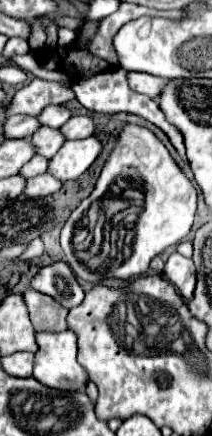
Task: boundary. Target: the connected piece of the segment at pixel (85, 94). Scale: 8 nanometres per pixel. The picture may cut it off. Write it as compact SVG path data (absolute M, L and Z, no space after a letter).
M114 69L114 71L104 71L102 75L92 75L92 77L88 77L88 79L80 79L78 83L74 83L74 93L76 93L78 101L80 101L86 109L90 109L90 111L98 111L98 113L128 113L128 111L132 111L134 115L144 117L146 121L150 121L150 123L154 123L156 127L160 127L160 129L168 135L170 143L176 147L176 151L180 153L180 157L186 159L186 153L184 153L184 137L182 137L182 133L178 131L178 127L174 127L172 123L166 123L166 115L162 113L162 109L158 109L158 103L156 103L154 99L132 91L132 89L128 87L126 75L128 75L128 73L126 73L124 69Z

